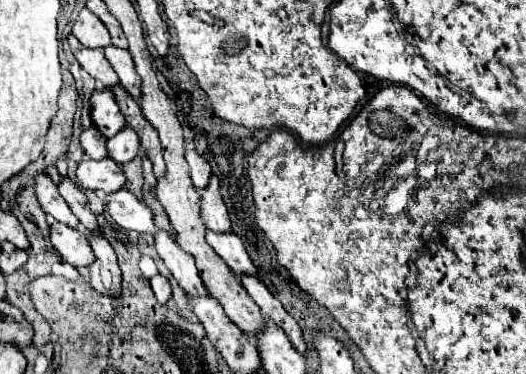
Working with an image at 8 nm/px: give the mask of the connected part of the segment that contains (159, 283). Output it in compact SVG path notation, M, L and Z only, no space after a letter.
M155 275L151 277L151 287L153 287L153 293L157 297L159 303L167 303L167 299L171 297L171 285L169 285L169 279L163 277L163 275Z

